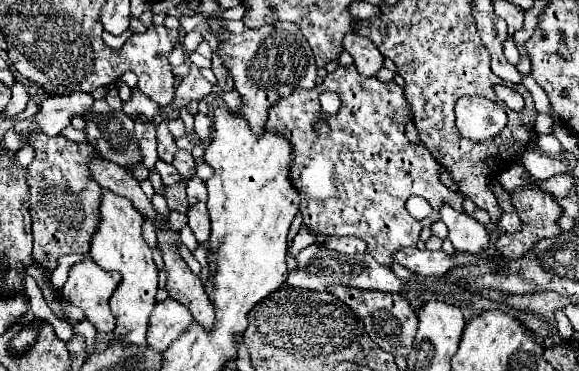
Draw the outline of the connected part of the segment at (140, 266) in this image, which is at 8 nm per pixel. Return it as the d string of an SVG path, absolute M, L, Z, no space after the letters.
M103 189L101 203L97 209L99 225L91 239L89 255L97 261L105 271L119 271L123 275L117 291L111 297L111 311L117 319L117 327L111 335L111 341L123 339L125 343L145 345L147 321L155 307L155 293L157 293L157 265L151 257L151 249L143 237L143 215L133 207L129 199L117 195L109 189Z

